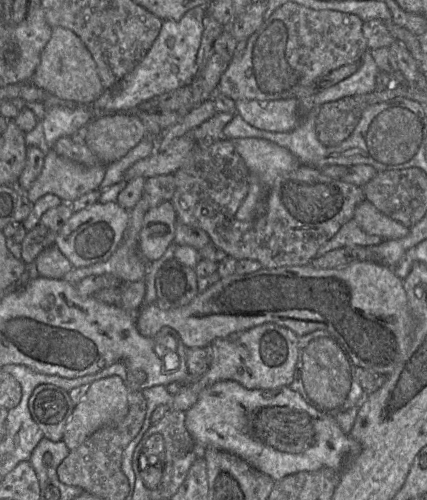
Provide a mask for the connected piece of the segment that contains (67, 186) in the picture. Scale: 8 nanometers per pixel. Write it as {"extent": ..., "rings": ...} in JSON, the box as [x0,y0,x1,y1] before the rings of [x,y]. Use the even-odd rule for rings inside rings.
{"extent":[23,148,107,204],"rings":[[[52,148],[45,155],[42,170],[30,188],[23,192],[25,200],[34,204],[46,194],[54,194],[64,203],[97,190],[107,165],[88,167],[59,156]]]}

